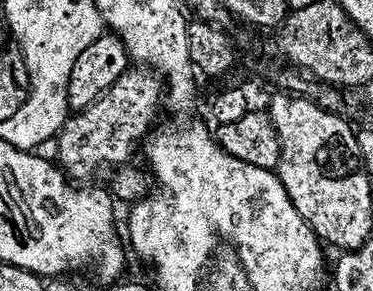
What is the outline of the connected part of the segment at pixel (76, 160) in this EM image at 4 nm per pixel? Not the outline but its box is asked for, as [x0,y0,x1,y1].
[57,68,165,180]

